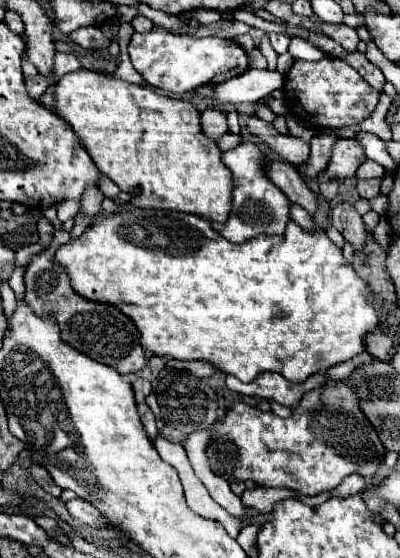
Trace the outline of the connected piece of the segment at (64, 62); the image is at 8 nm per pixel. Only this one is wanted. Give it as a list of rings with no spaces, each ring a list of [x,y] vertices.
[[[56,51],[56,59],[54,59],[54,73],[60,79],[60,75],[66,75],[70,71],[76,71],[80,67],[80,61],[72,55]]]

